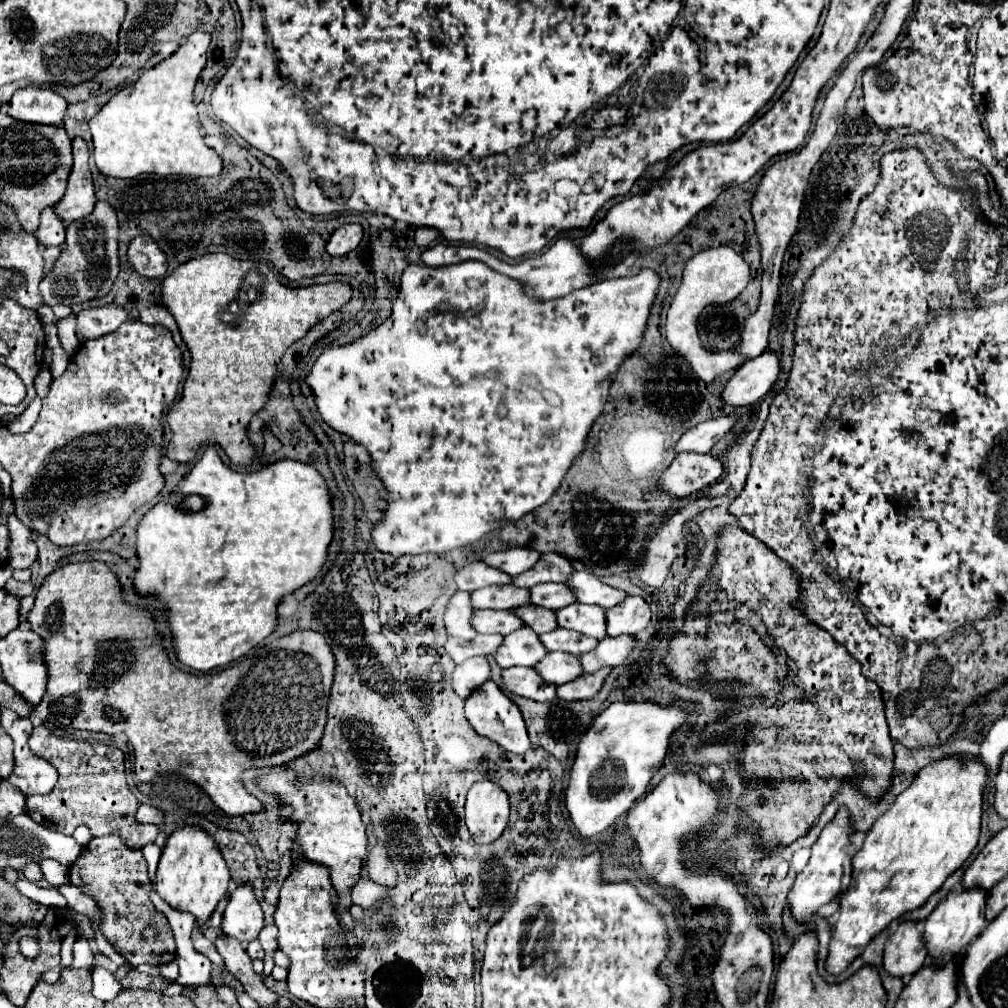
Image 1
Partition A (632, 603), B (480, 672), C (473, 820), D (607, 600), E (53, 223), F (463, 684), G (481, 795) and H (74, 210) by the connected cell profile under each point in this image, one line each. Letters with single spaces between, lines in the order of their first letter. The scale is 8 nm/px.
A
B F
C G
D
E
H

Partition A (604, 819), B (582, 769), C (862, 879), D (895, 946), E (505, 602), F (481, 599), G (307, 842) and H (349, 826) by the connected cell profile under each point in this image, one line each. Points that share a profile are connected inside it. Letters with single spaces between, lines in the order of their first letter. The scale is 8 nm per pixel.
A B
C
D
E F
G H

